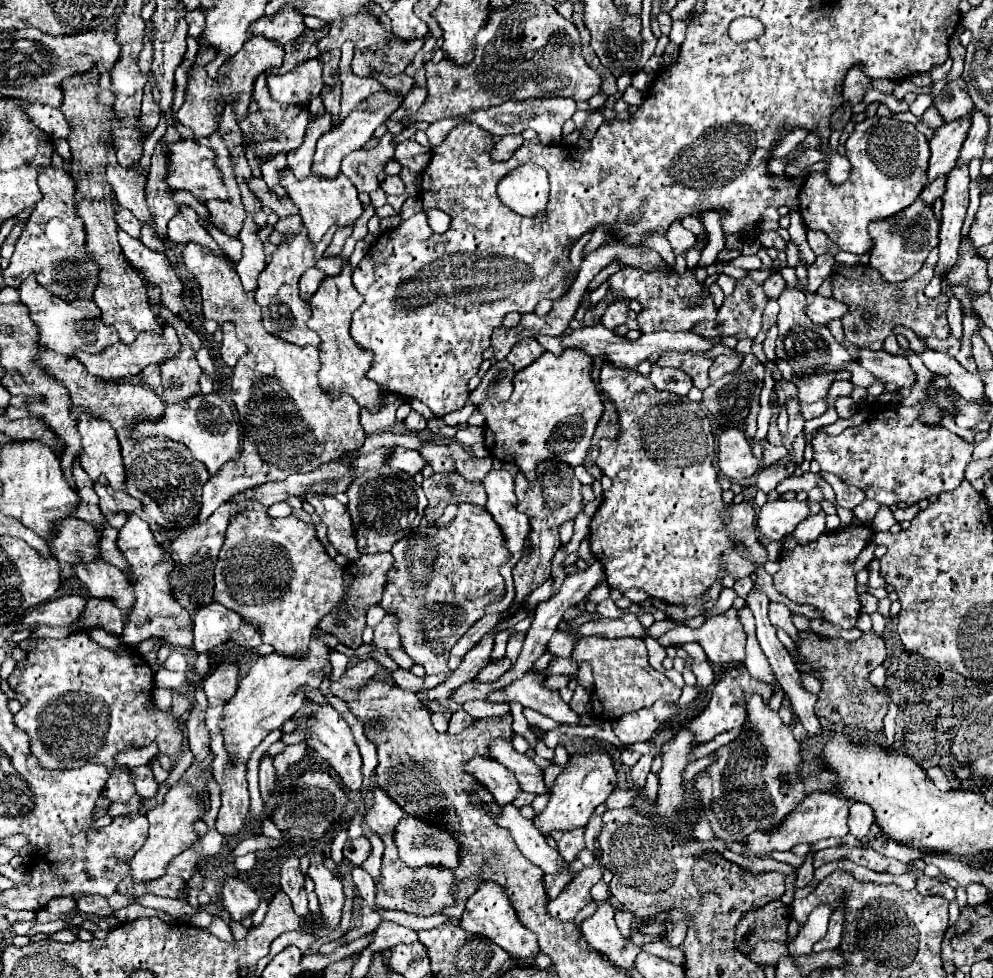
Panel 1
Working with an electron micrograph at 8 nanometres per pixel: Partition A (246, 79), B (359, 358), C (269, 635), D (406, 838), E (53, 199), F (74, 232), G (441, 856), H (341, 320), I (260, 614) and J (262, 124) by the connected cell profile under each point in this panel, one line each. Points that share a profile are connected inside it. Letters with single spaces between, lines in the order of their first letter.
A
B H
C I
D G
E F
J

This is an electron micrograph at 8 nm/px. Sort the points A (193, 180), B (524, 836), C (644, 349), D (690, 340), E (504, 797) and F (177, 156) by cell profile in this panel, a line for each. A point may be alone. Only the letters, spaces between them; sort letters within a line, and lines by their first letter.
A F
B
C D
E

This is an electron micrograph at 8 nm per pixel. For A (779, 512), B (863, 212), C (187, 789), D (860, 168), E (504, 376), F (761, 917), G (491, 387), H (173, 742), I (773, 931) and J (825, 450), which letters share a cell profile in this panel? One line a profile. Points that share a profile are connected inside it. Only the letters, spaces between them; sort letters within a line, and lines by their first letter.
A
B D
C
E G
F I
H
J

